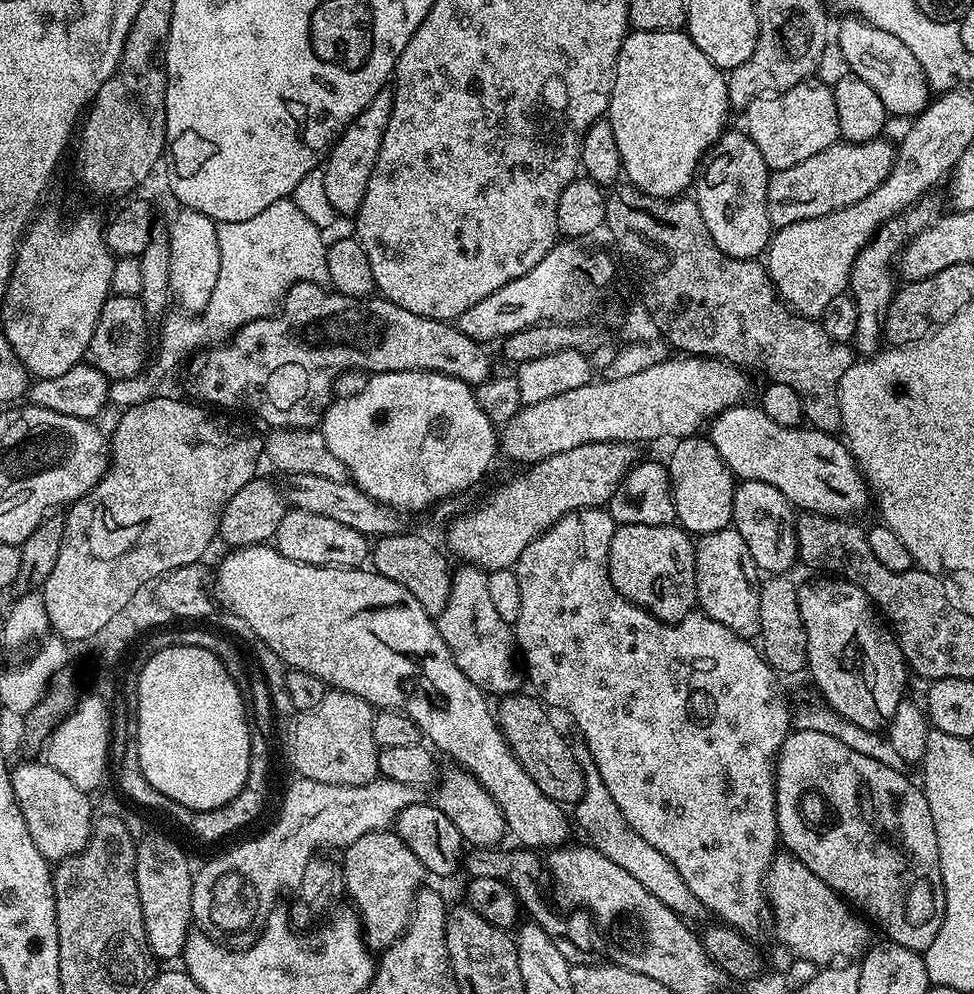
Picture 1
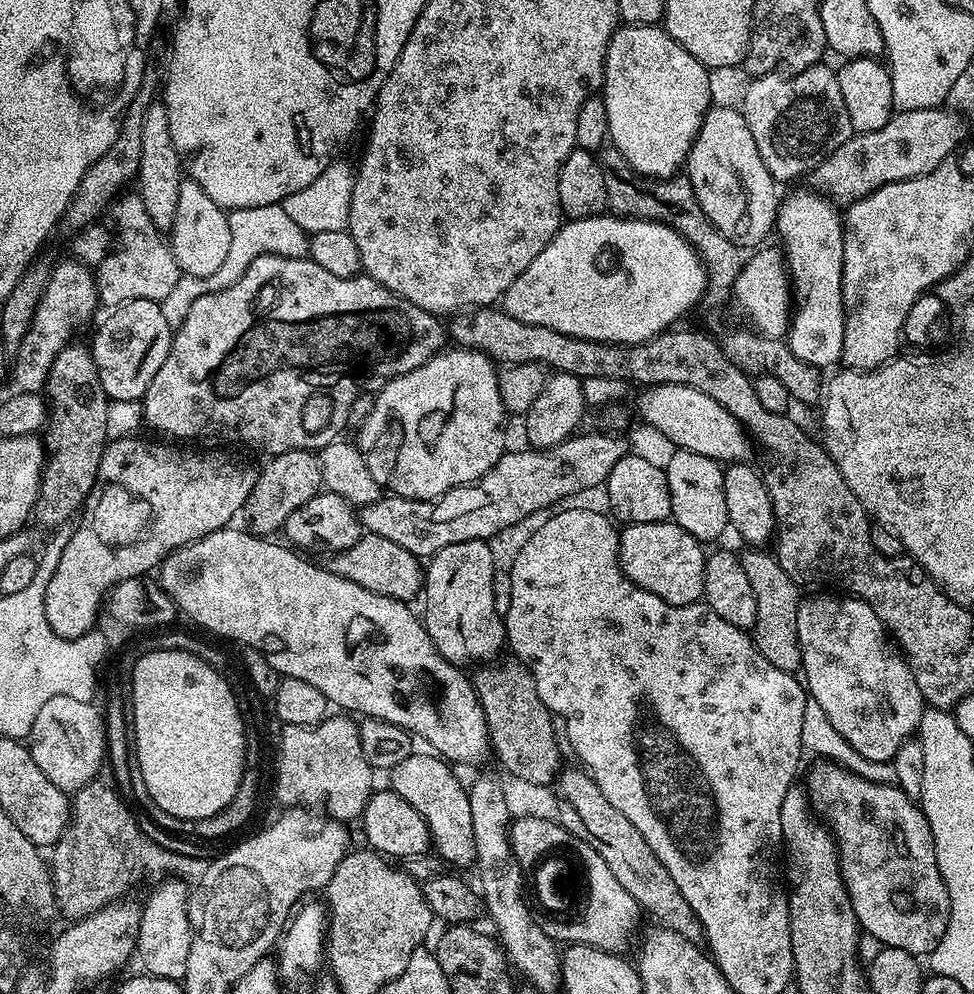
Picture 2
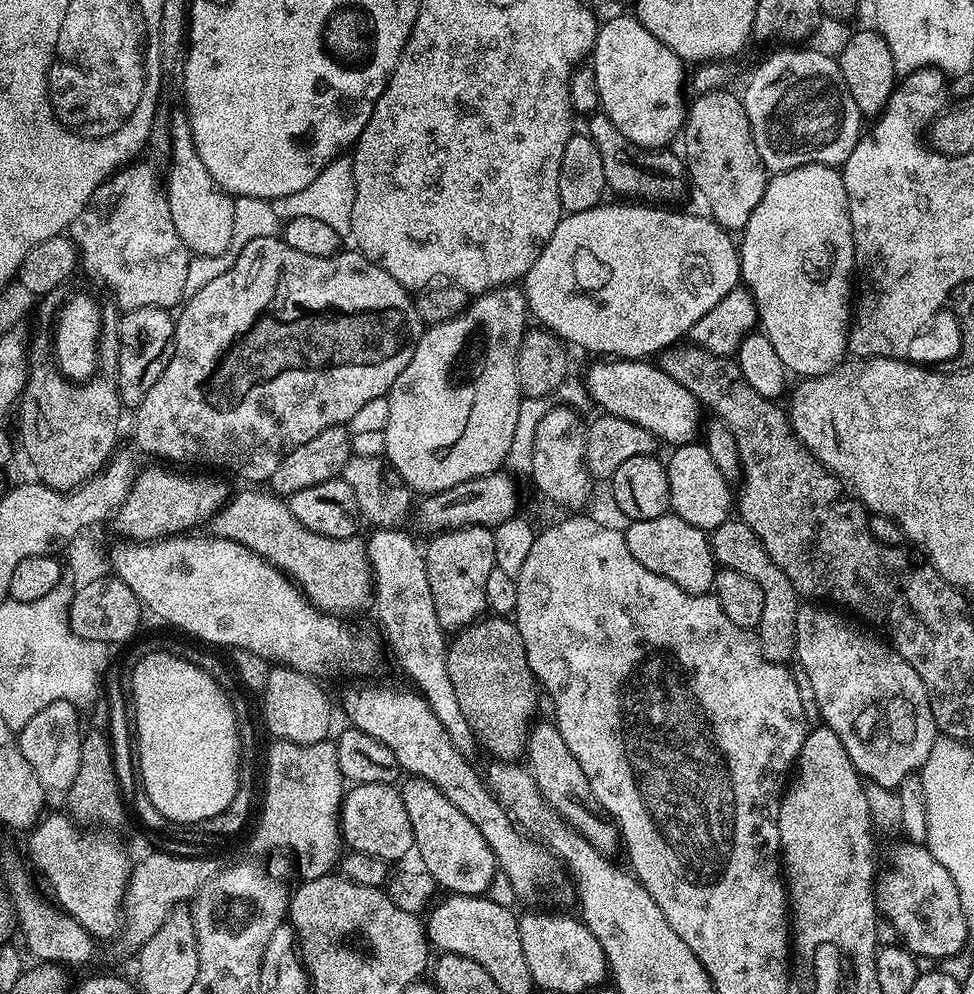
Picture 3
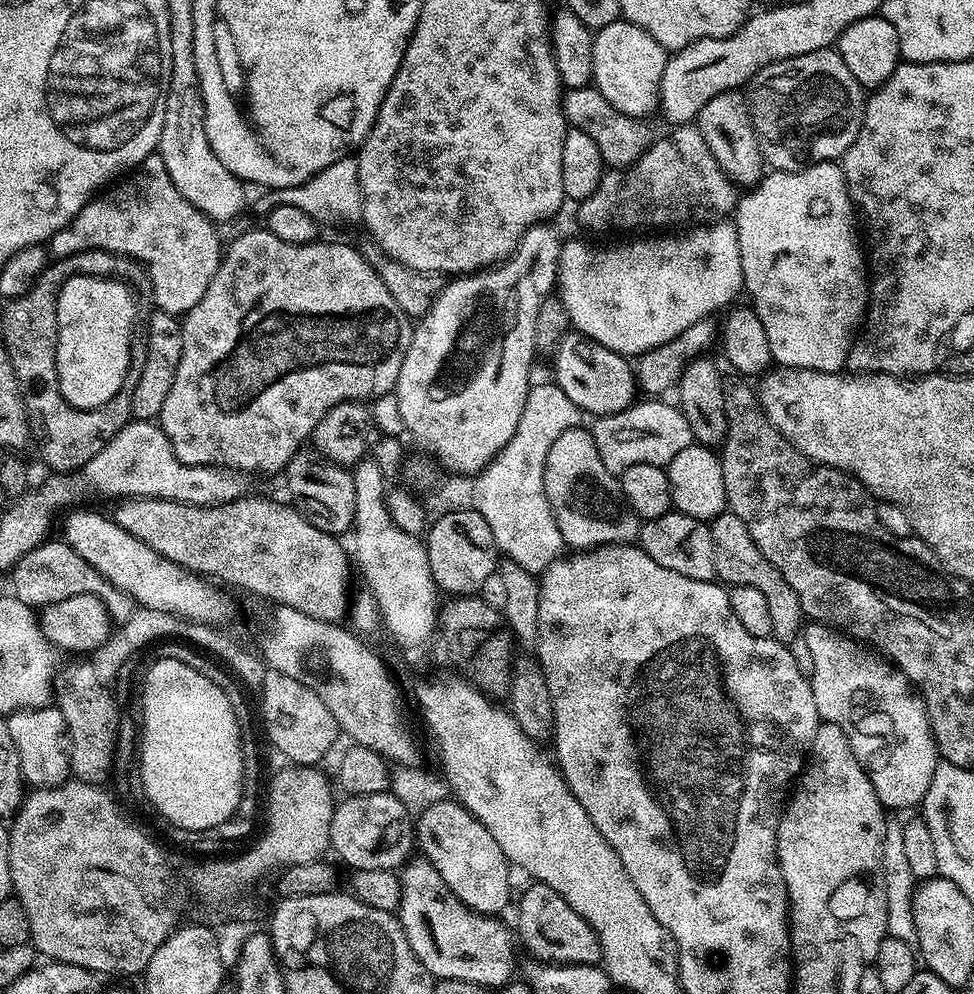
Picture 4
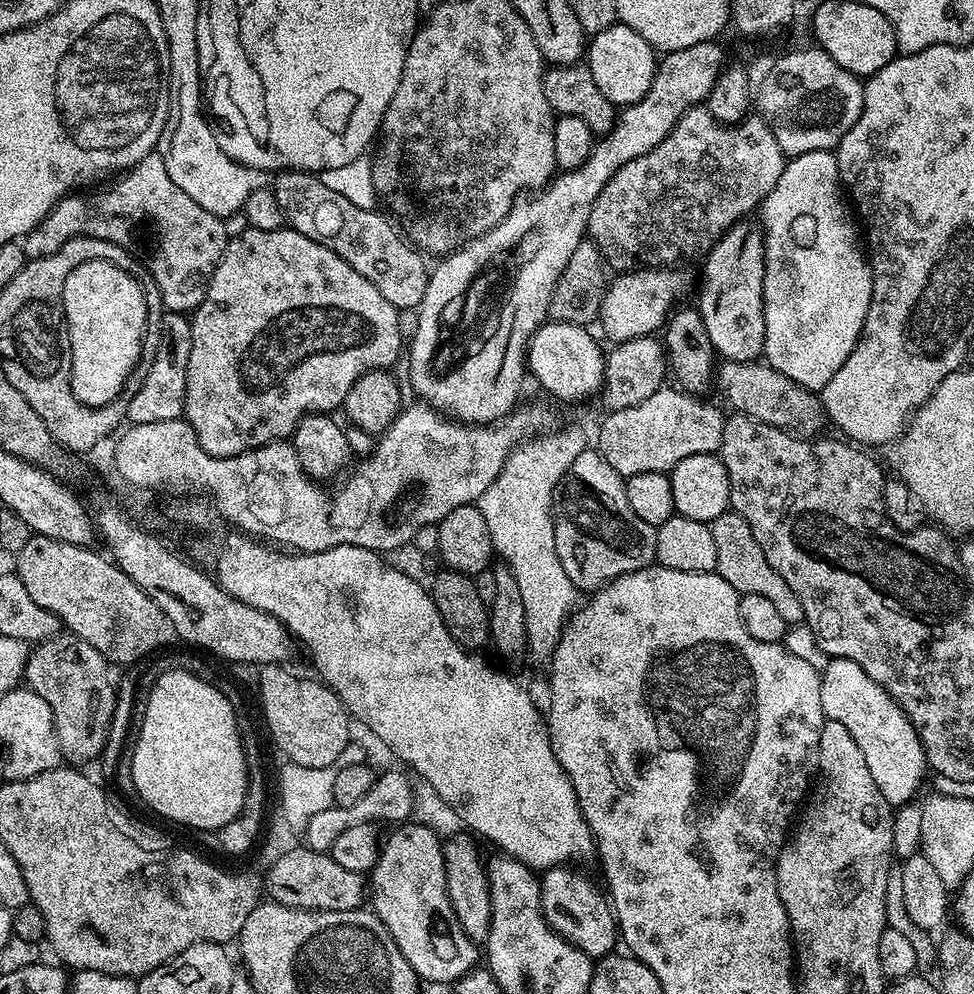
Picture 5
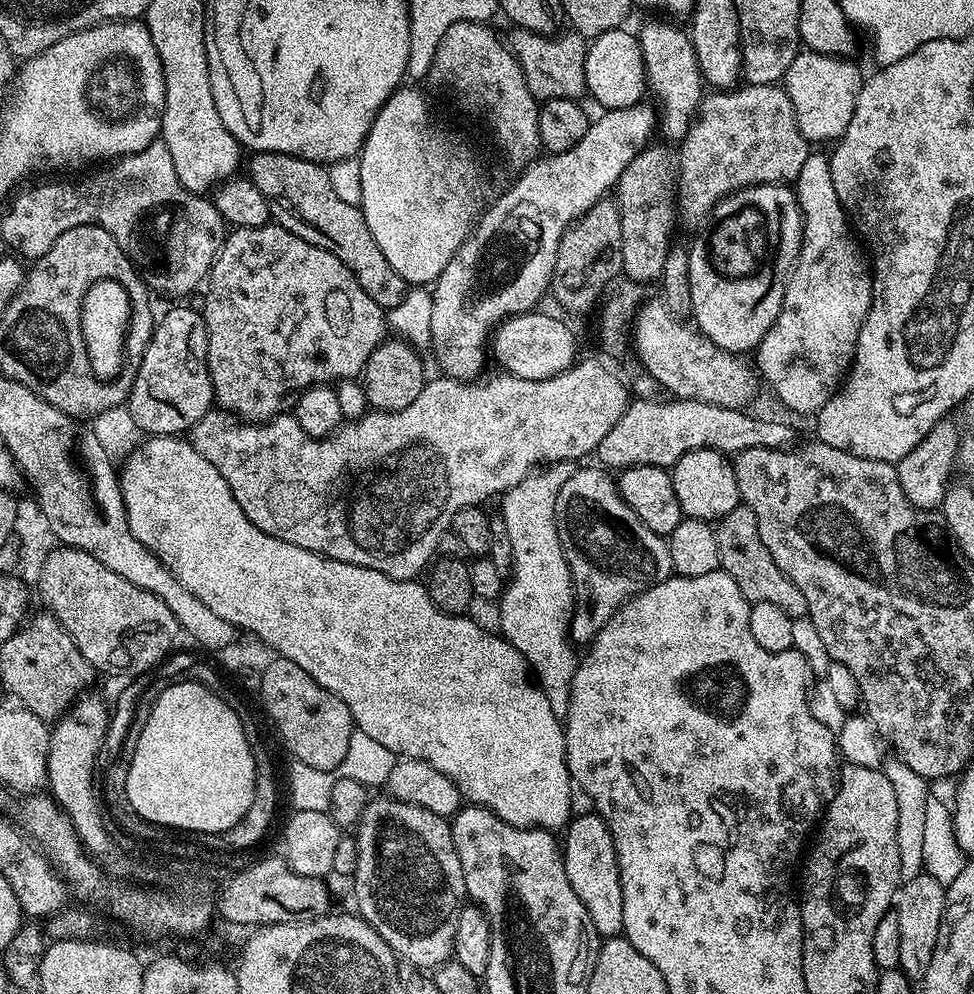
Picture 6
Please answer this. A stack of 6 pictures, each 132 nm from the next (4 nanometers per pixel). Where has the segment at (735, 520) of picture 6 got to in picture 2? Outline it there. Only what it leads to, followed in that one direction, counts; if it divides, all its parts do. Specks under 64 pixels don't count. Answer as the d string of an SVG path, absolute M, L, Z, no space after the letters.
M749 547L739 553L742 570L746 570L746 578L750 578L750 586L756 595L756 625L750 630L756 642L756 649L770 662L770 666L778 666L778 670L786 670L793 674L802 668L802 650L798 642L798 606L802 599L801 589L782 570L771 551L759 547Z

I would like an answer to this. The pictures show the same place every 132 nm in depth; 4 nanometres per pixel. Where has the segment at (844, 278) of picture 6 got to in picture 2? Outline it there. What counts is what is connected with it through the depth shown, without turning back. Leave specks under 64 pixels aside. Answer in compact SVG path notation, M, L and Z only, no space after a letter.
M815 190L796 192L779 201L775 235L780 235L782 255L786 261L790 283L794 289L794 311L790 316L786 343L802 362L821 370L840 364L844 333L844 303L842 302L842 258L844 257L844 221L836 213L837 205Z

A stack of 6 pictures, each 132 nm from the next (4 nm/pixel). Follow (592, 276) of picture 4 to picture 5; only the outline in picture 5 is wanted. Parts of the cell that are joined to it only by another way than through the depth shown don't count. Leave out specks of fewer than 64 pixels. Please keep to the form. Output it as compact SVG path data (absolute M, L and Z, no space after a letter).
M641 268L617 275L616 281L607 285L602 297L604 332L612 342L651 336L663 329L670 313L677 307L676 299L684 292L684 276L676 271L680 270Z

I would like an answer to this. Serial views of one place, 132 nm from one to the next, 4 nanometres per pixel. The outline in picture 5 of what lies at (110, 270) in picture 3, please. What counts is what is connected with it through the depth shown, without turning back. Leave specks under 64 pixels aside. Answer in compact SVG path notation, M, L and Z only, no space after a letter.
M153 150L146 158L137 162L136 167L127 174L121 175L113 188L105 192L92 192L89 196L76 196L80 194L69 194L63 196L60 201L52 207L50 214L38 222L33 232L23 237L24 254L28 260L46 258L54 254L54 250L66 246L66 242L75 236L89 236L90 238L102 238L106 242L127 245L128 239L139 230L143 224L152 220L152 228L156 231L156 249L152 252L150 267L152 276L158 282L160 293L164 299L164 307L169 312L191 313L204 300L208 284L212 281L214 270L222 258L230 239L230 232L224 229L225 221L221 217L210 214L210 210L202 210L186 190L181 190L174 178L166 170L166 162L162 162L159 151Z

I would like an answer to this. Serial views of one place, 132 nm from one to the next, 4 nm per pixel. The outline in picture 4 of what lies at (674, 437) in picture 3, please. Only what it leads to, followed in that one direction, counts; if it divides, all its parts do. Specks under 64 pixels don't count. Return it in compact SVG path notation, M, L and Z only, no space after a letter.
M565 335L555 349L555 356L554 383L566 394L566 398L570 398L570 402L574 402L574 406L580 408L581 413L592 412L593 417L609 416L626 410L637 399L638 385L633 365L625 357L602 347L589 336Z

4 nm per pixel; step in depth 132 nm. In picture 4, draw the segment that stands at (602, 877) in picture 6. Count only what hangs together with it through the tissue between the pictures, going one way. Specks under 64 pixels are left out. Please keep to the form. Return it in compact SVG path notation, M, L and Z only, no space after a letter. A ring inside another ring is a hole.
M539 882L529 883L529 888L520 896L520 909L516 912L518 940L528 947L532 956L552 966L565 964L601 963L600 943L594 930L550 886ZM520 931L520 936L519 932Z

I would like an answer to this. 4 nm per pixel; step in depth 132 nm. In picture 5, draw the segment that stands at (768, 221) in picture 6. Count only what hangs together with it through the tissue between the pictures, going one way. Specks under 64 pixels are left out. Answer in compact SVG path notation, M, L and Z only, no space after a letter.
M748 218L739 220L733 228L726 230L724 237L708 249L702 260L704 263L704 281L700 284L700 301L698 301L702 322L706 322L706 334L710 338L713 348L716 349L717 357L734 362L759 361L764 350L764 233L759 223L753 222L751 224L750 221L751 219Z

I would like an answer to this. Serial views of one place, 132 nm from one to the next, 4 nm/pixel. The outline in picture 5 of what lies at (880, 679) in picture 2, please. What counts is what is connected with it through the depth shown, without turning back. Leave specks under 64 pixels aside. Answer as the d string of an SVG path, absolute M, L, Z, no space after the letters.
M832 658L824 665L820 693L825 717L842 722L842 726L850 730L854 742L858 742L858 750L862 750L866 757L870 775L874 777L878 790L882 790L882 798L893 806L909 803L924 780L928 759L916 727L901 710L899 702L881 684L874 682L858 662L850 662L846 658Z

